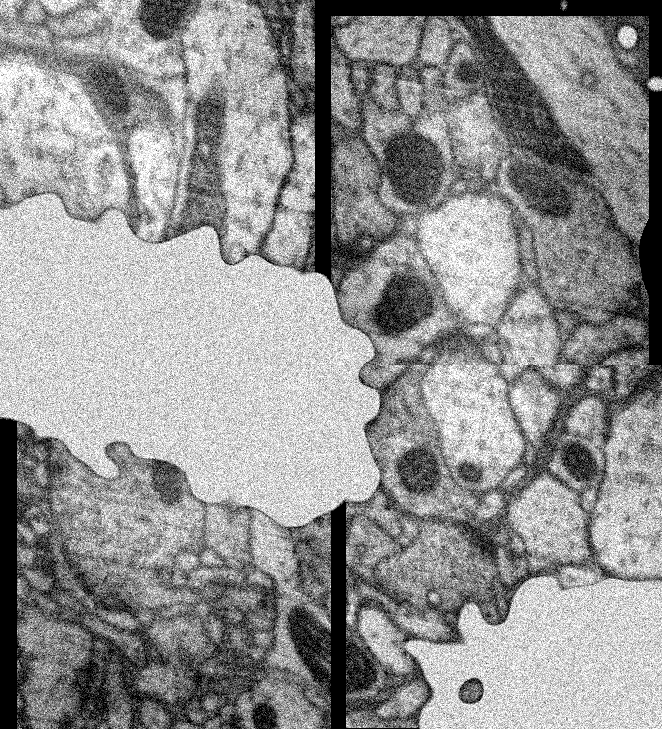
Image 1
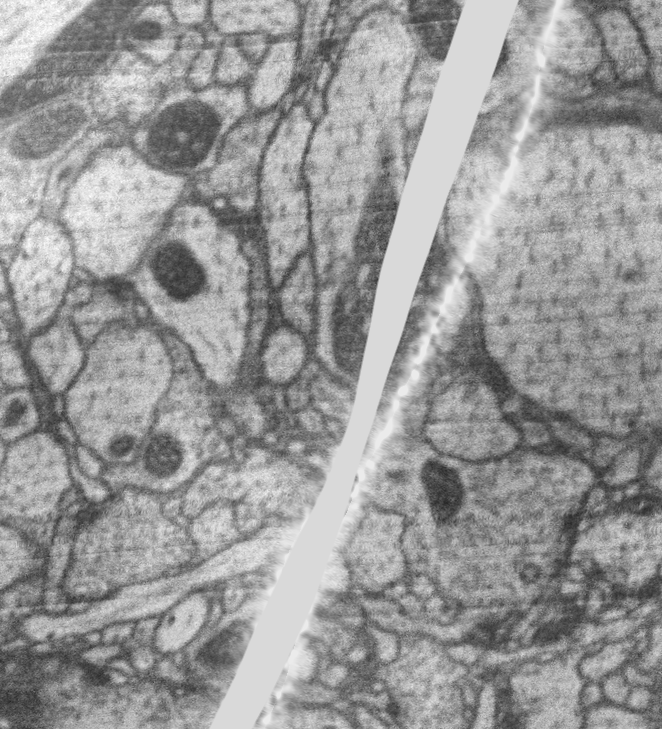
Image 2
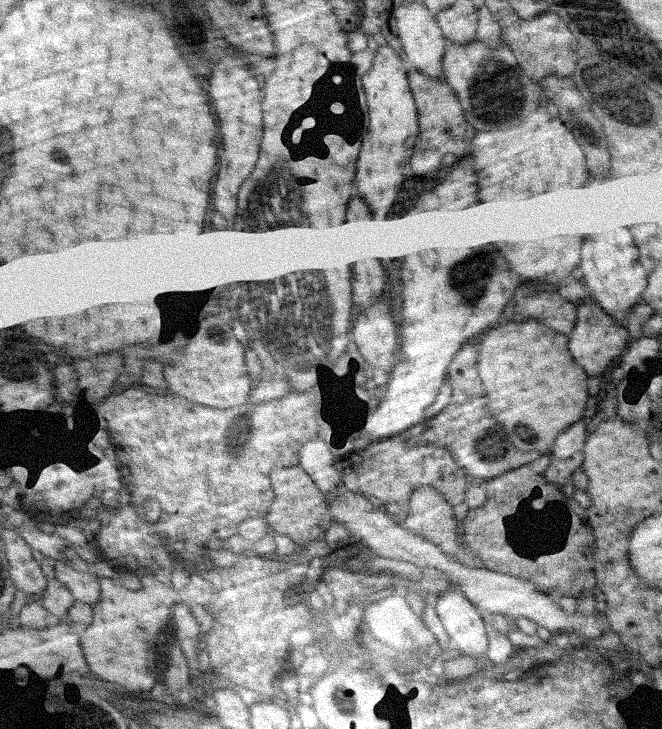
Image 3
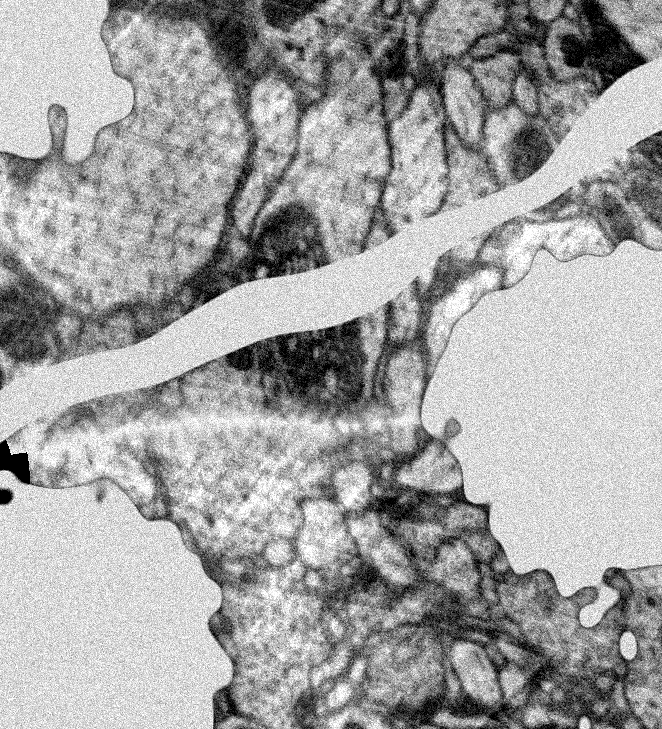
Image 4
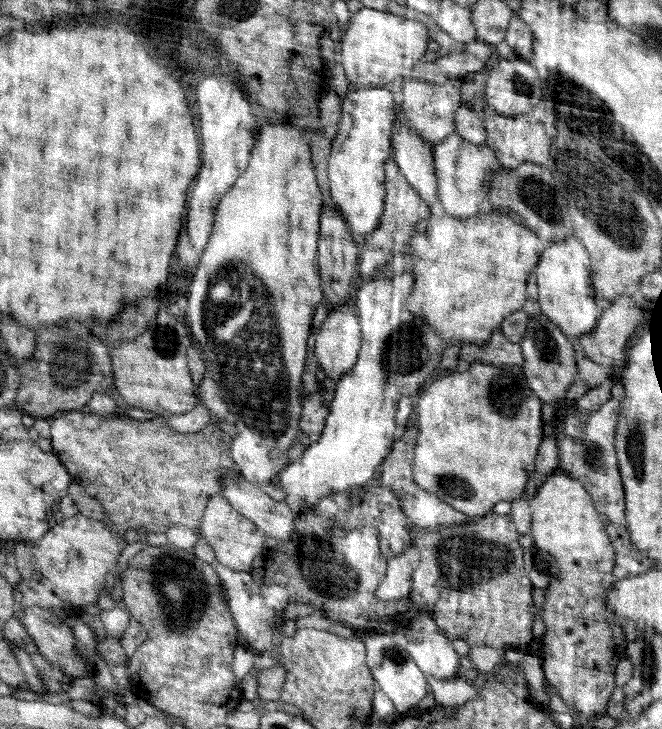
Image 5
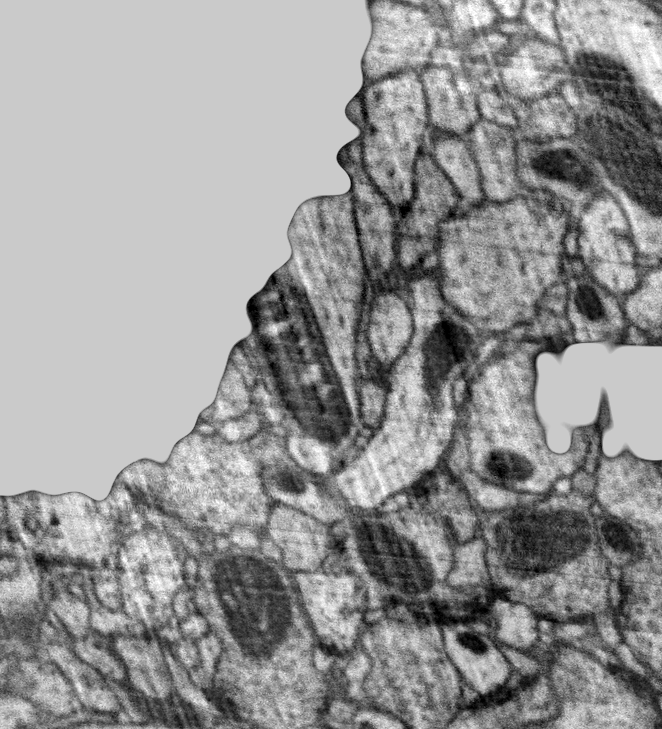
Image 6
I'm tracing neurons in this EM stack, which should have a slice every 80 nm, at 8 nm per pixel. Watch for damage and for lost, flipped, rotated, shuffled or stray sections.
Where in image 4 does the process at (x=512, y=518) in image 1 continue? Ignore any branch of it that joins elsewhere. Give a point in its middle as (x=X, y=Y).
(x=661, y=571)

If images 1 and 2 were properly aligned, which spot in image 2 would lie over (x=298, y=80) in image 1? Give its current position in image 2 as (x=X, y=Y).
(x=312, y=89)

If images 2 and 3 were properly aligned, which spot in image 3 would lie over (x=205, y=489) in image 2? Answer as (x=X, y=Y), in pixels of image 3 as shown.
(x=444, y=474)

